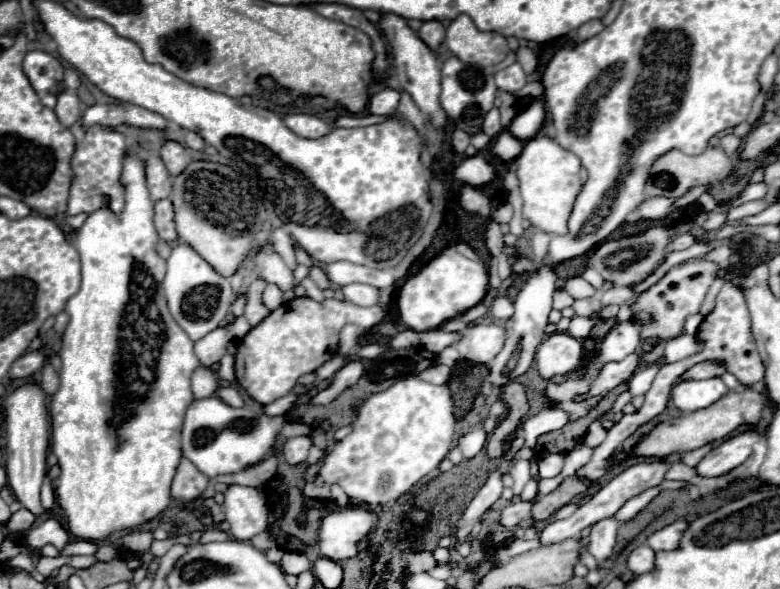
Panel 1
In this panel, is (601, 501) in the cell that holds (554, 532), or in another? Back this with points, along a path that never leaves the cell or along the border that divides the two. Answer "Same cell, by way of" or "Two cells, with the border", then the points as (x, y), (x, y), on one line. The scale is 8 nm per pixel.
Same cell, by way of (561, 526), (594, 503)

